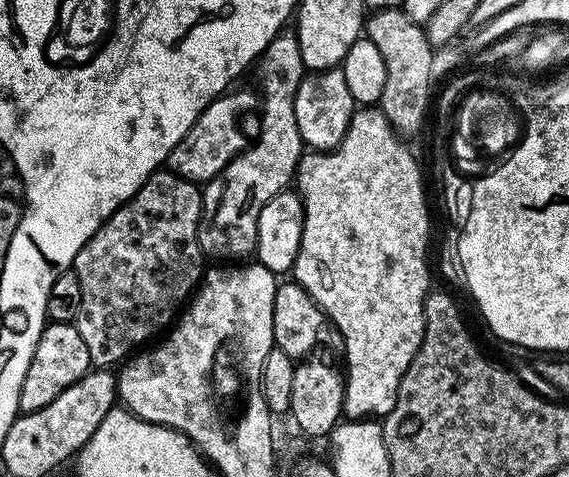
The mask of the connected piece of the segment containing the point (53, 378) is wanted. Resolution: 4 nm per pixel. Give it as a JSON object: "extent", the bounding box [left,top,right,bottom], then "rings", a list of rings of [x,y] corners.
{"extent":[19,322,92,412],"rings":[[[48,322],[37,341],[33,361],[25,373],[25,381],[19,398],[20,412],[36,411],[49,405],[49,401],[53,401],[53,397],[57,397],[57,393],[69,389],[69,385],[73,385],[79,378],[92,370],[92,367],[89,352],[78,329],[75,328],[74,322]]]}

